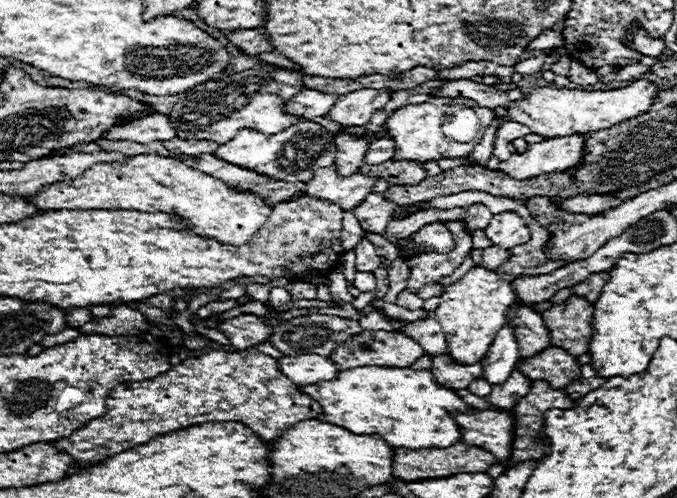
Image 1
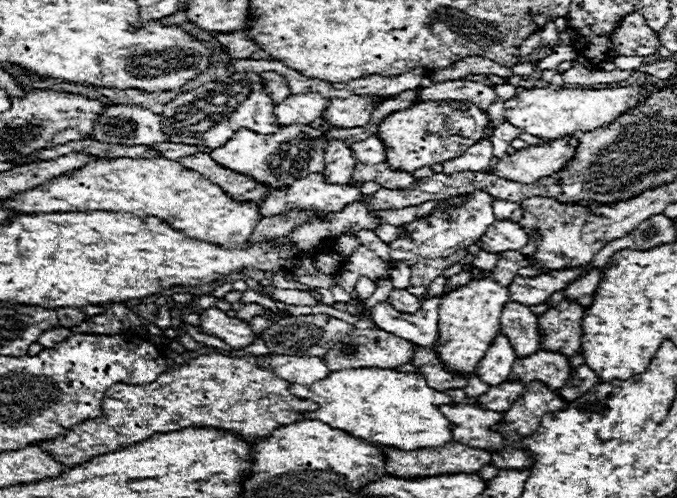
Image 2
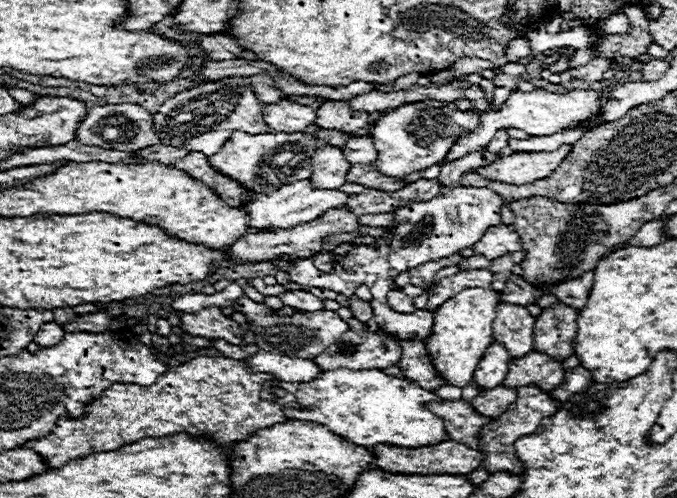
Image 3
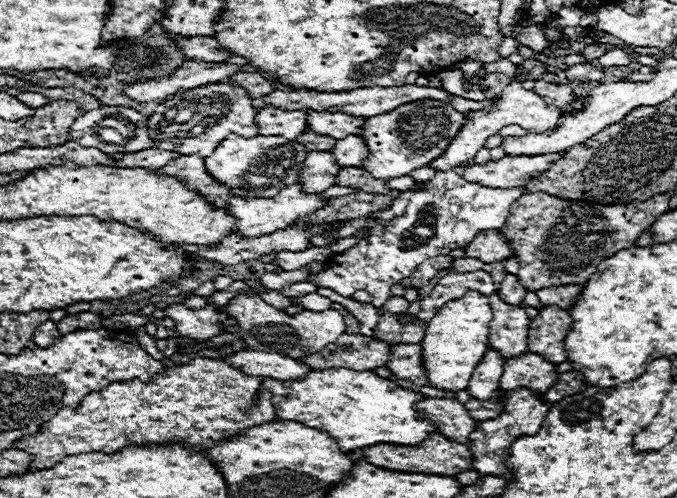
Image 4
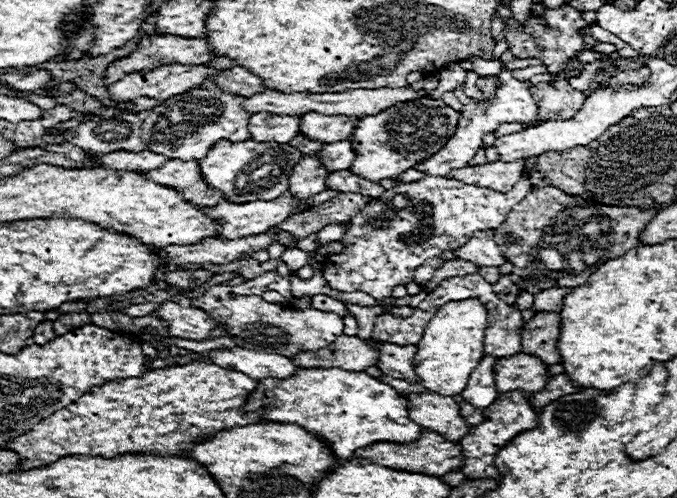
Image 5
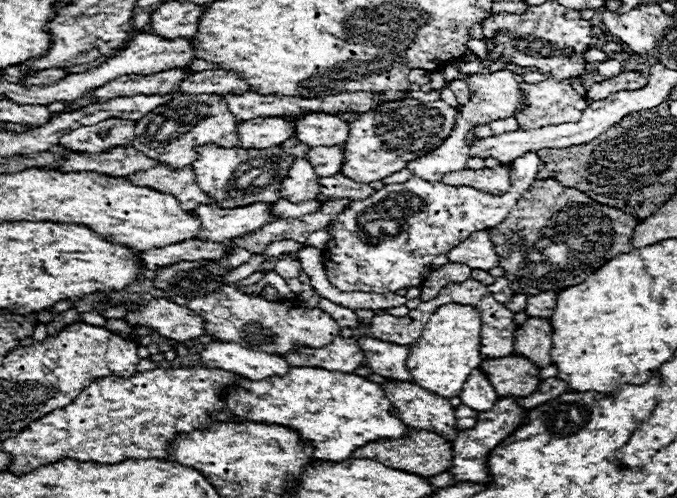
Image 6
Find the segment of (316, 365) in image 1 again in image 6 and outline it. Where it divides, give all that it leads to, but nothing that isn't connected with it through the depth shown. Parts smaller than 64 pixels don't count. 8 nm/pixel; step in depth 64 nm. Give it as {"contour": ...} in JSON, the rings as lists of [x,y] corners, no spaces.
{"contour":[[[224,340],[206,344],[200,352],[200,358],[208,368],[220,368],[250,380],[262,380],[272,374],[286,374],[288,370],[288,362],[284,362],[282,356],[248,350],[236,342]]]}

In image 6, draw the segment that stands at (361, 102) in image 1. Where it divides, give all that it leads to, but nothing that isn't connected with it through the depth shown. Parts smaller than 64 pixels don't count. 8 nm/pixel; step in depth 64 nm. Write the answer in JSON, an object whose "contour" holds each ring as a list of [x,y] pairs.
{"contour":[[[310,114],[296,122],[294,136],[308,148],[344,144],[348,136],[348,122],[330,114]]]}

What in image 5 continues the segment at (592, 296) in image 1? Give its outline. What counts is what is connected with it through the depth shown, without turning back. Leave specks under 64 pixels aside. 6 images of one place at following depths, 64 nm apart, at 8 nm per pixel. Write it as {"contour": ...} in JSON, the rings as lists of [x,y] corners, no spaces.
{"contour":[[[542,290],[538,294],[534,294],[534,306],[532,310],[538,312],[560,312],[562,306],[562,298],[568,294],[570,290]]]}

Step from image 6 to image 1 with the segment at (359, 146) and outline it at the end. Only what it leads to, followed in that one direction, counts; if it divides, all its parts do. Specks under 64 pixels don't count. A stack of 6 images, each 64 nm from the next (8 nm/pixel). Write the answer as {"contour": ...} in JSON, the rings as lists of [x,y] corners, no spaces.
{"contour":[[[430,98],[422,104],[410,104],[404,106],[400,110],[396,110],[386,122],[386,130],[388,130],[388,138],[394,140],[396,144],[396,152],[394,152],[394,160],[414,160],[414,162],[430,162],[430,160],[442,160],[442,158],[460,158],[466,156],[474,144],[480,142],[480,138],[472,140],[472,142],[452,142],[446,140],[446,136],[440,132],[440,118],[446,114],[446,106],[450,104],[464,104],[468,108],[472,108],[480,120],[482,130],[486,130],[490,126],[490,122],[494,120],[494,112],[490,108],[480,108],[474,100],[464,100],[464,98]]]}

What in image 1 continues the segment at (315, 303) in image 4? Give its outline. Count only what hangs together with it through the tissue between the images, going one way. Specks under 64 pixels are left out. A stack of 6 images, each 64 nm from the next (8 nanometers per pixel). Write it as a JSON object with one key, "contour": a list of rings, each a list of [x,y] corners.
{"contour":[[[272,288],[270,290],[270,304],[274,306],[282,306],[282,304],[290,304],[292,302],[292,294],[284,288]]]}

